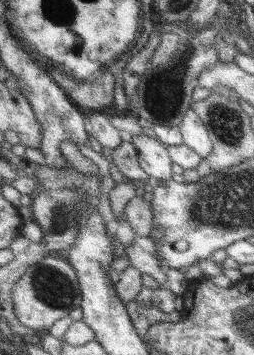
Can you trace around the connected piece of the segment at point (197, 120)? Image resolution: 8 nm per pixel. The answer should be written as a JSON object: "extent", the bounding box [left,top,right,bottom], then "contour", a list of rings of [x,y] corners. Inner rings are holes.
{"extent":[179,111,214,159],"contour":[[[190,111],[179,125],[184,136],[184,144],[194,149],[204,159],[209,159],[214,151],[213,139],[209,127],[203,122],[202,117],[196,111]]]}

